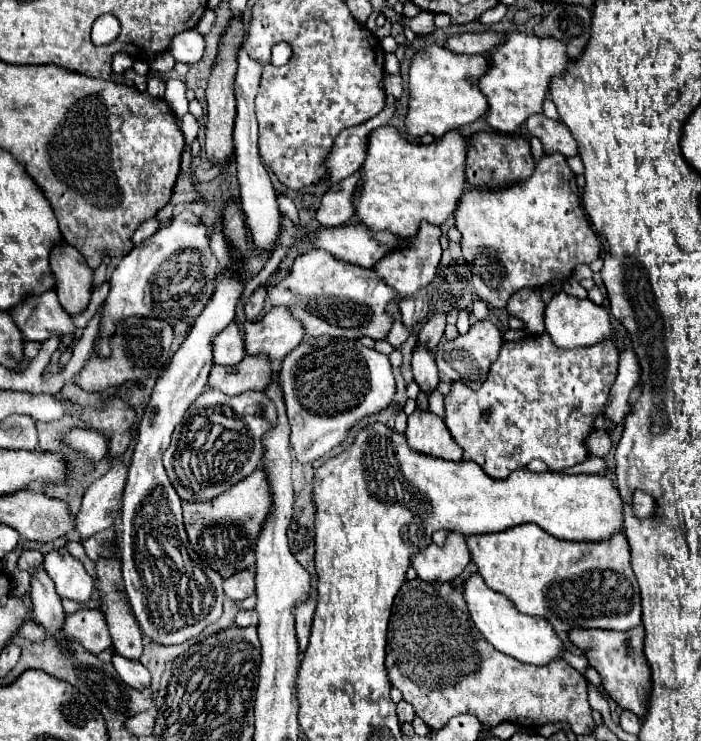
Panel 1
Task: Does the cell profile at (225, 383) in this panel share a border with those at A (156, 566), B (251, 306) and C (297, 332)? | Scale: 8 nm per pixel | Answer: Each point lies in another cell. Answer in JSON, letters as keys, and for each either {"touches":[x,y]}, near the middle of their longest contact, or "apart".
{"A":{"touches":[209,375]},"B":"apart","C":{"touches":[262,353]}}

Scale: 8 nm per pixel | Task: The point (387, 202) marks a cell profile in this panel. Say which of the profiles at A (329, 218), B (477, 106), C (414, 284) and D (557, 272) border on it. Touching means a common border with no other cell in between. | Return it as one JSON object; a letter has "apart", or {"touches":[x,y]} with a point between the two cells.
{"A":{"touches":[353,192]},"B":{"touches":[446,132]},"C":{"touches":[421,223]},"D":{"touches":[460,199]}}

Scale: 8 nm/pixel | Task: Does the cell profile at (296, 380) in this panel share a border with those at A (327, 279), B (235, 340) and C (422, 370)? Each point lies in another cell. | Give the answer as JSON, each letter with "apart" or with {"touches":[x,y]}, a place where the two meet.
{"A":{"touches":[327,334]},"B":"apart","C":"apart"}

